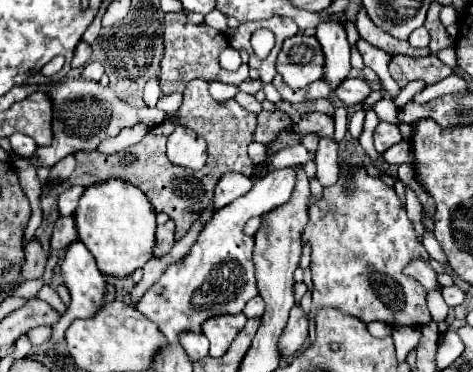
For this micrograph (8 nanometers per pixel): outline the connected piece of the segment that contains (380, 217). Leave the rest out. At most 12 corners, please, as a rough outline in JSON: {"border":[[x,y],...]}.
{"border":[[364,165],[310,203],[312,305],[426,325],[428,253]]}

